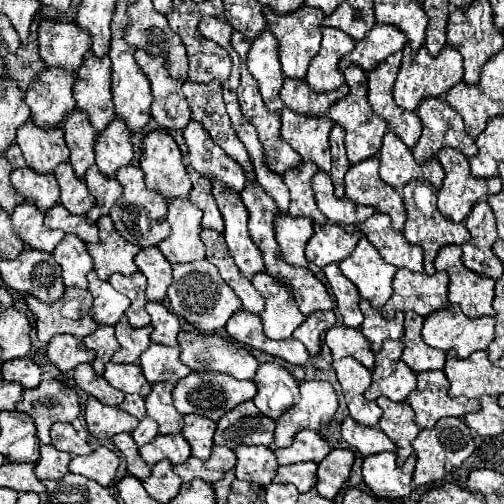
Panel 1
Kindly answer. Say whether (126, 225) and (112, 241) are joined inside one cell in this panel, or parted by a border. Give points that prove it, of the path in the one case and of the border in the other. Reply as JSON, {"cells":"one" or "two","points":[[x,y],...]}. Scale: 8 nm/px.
{"cells":"two","points":[[109,215],[116,230],[128,242],[136,244],[141,249]]}

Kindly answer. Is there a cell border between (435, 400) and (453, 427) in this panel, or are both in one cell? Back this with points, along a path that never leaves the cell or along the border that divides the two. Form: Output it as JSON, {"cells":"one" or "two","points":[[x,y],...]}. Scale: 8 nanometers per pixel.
{"cells":"two","points":[[421,429],[433,428],[436,425],[436,422],[438,422],[438,420],[441,420],[442,418],[463,417]]}

